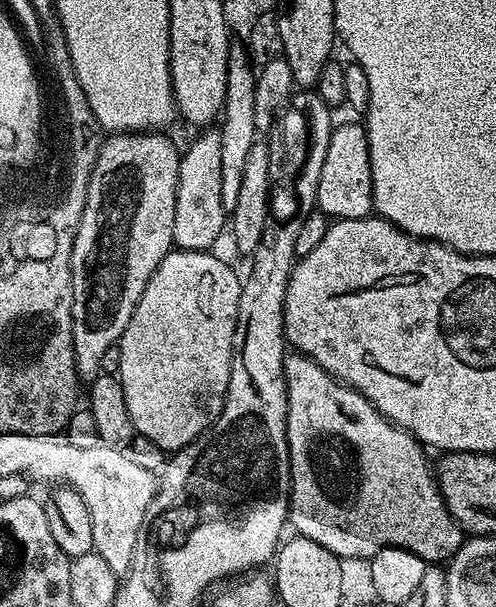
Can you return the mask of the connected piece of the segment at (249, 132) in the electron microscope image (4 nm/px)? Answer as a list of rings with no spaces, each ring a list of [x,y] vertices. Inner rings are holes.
[[[233,46],[229,50],[227,94],[225,95],[225,107],[219,117],[219,131],[223,142],[221,153],[223,161],[223,206],[226,213],[229,214],[235,210],[235,202],[239,202],[239,186],[243,183],[243,170],[247,167],[247,154],[251,154],[254,144],[258,143],[259,140],[259,133],[255,126],[257,72],[251,63],[250,53],[244,47],[241,48]]]

